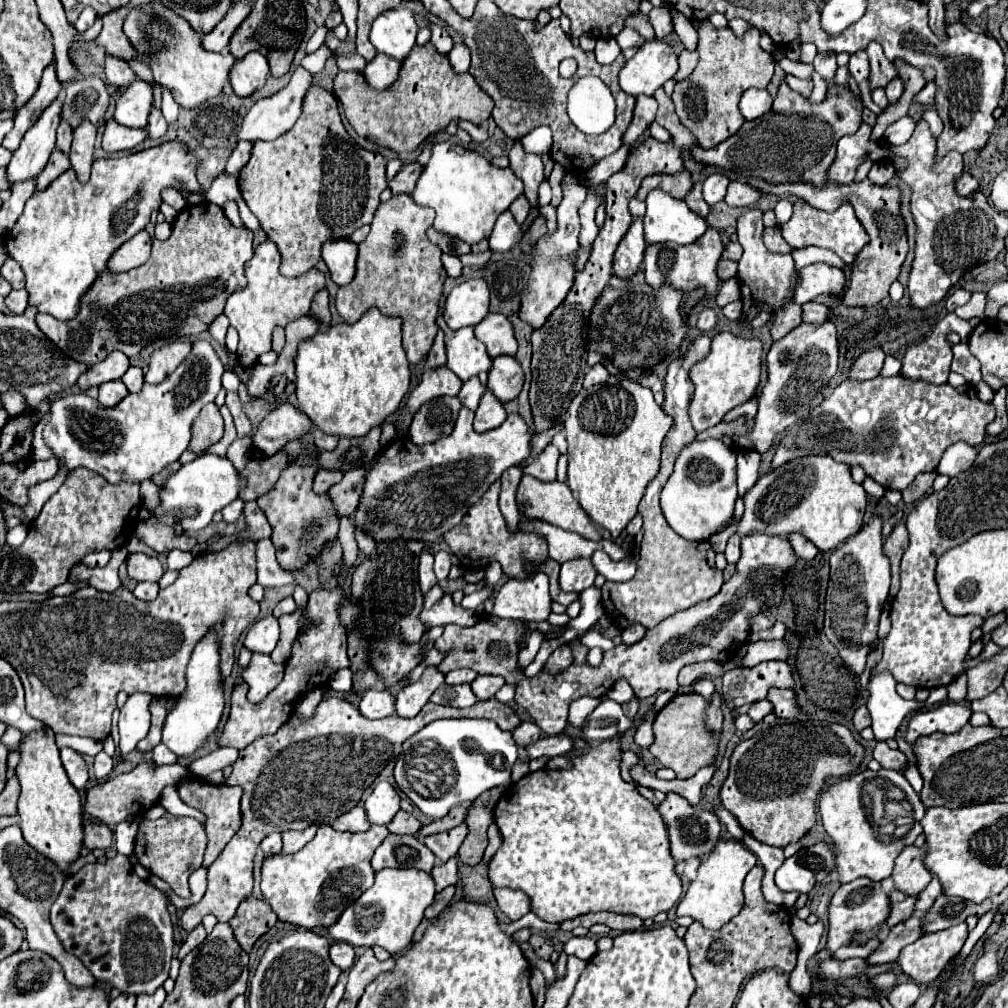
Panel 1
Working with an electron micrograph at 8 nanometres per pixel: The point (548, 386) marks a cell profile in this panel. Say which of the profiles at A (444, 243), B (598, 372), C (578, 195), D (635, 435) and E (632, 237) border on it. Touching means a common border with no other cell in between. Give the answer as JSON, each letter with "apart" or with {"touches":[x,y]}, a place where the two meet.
{"A":"apart","B":{"touches":[584,377]},"C":{"touches":[559,303]},"D":{"touches":[570,404]},"E":{"touches":[617,247]}}

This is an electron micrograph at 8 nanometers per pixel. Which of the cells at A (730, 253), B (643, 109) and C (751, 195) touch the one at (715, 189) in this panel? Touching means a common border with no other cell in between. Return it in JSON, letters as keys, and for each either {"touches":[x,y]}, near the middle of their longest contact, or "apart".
{"A":"apart","B":"apart","C":{"touches":[726,190]}}

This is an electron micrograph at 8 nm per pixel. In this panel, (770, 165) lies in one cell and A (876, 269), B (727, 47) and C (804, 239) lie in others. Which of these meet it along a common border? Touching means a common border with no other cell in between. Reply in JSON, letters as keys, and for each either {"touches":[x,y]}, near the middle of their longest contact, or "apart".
{"A":{"touches":[779,183]},"B":{"touches":[721,141]},"C":"apart"}

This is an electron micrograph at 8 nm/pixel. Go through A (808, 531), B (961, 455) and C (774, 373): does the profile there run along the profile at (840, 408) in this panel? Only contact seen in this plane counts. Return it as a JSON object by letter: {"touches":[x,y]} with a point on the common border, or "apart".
{"A":{"touches":[814,455]},"B":{"touches":[950,446]},"C":{"touches":[799,421]}}

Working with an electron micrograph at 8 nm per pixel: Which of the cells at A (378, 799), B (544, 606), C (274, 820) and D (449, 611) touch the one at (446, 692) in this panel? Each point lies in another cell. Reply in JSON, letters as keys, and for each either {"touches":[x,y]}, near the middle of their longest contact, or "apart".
{"A":"apart","B":"apart","C":{"touches":[453,705]},"D":"apart"}

